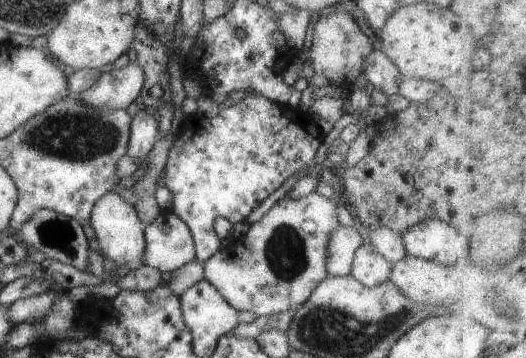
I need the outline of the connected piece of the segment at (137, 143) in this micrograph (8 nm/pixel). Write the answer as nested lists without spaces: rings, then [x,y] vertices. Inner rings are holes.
[[[139,109],[132,116],[126,154],[140,164],[145,161],[145,155],[147,156],[155,144],[158,135],[157,124],[153,116],[143,109]]]

